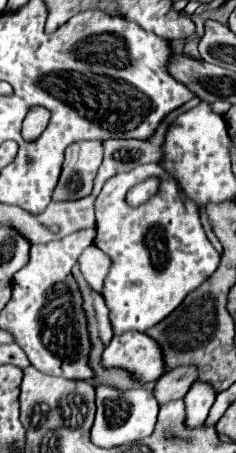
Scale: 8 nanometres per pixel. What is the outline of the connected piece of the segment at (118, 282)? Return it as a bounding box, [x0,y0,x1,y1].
[94,163,220,333]

